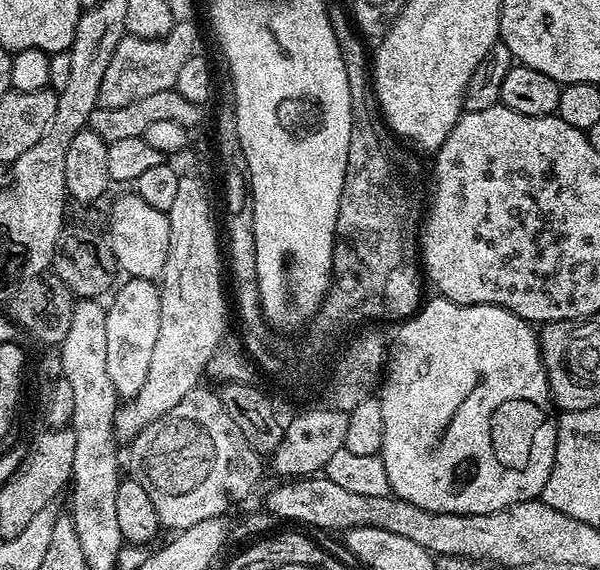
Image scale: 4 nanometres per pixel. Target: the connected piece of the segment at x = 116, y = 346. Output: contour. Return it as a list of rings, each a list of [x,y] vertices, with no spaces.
[[[142,278],[123,282],[111,293],[112,301],[106,304],[106,368],[110,370],[110,382],[114,382],[117,397],[131,398],[142,390],[142,382],[146,382],[150,371],[150,358],[158,338],[160,290],[153,281]]]

